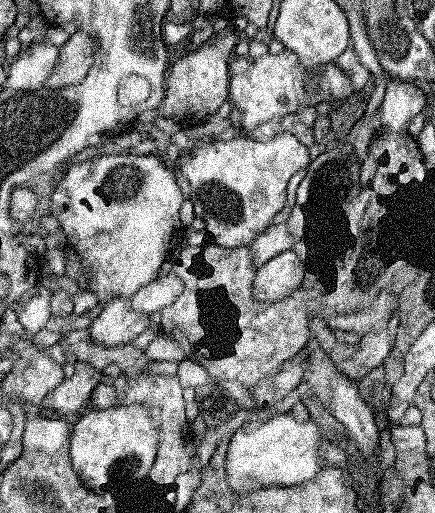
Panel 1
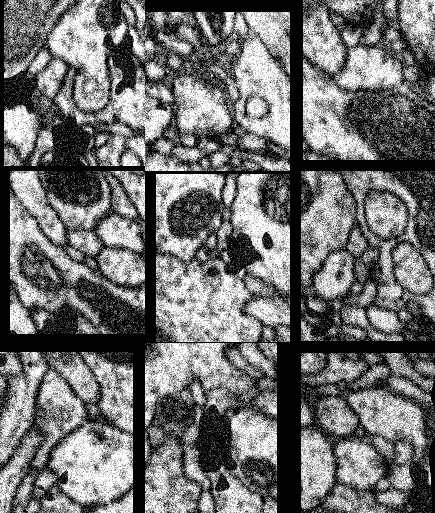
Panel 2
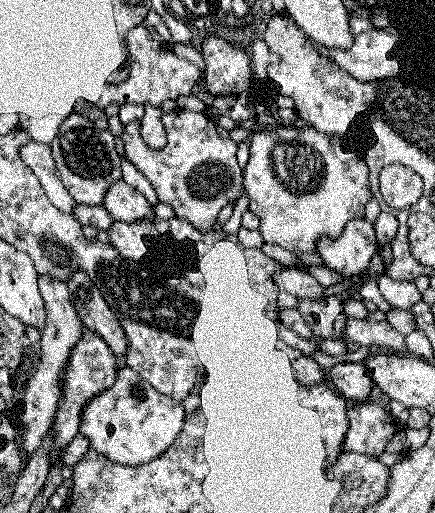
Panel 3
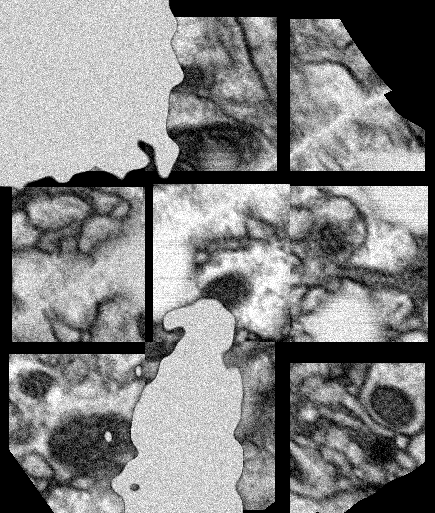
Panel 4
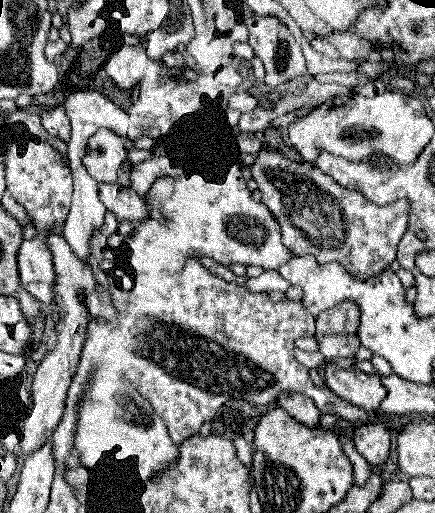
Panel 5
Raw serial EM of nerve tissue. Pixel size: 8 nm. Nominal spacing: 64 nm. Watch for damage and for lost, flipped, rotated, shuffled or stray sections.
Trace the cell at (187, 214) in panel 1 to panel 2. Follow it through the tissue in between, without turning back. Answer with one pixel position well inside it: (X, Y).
(229, 191)

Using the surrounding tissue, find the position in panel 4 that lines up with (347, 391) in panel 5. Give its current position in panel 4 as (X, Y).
(57, 201)

